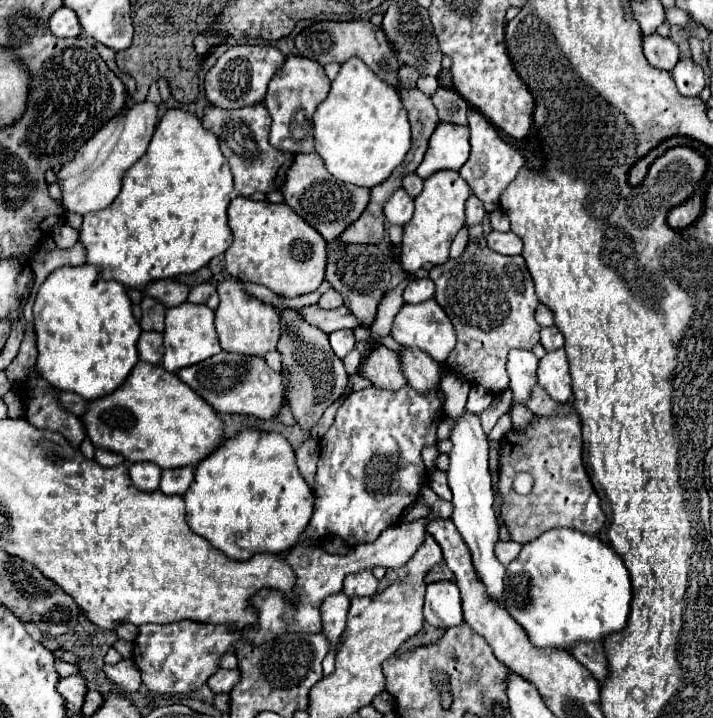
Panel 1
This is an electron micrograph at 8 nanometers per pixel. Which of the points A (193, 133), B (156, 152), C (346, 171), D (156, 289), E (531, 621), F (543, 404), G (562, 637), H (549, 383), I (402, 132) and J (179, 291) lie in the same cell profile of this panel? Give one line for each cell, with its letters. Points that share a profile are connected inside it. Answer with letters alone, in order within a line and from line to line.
A B
C I
D J
E G
F
H

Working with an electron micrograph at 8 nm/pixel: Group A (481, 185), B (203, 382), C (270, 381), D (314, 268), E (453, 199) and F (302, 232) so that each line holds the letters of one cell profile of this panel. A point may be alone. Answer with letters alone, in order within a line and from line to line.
A
B C
D F
E

